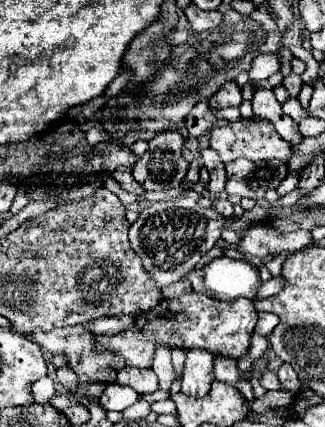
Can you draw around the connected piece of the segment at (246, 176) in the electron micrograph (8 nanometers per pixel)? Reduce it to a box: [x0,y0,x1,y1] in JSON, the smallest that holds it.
[225,158,287,200]

